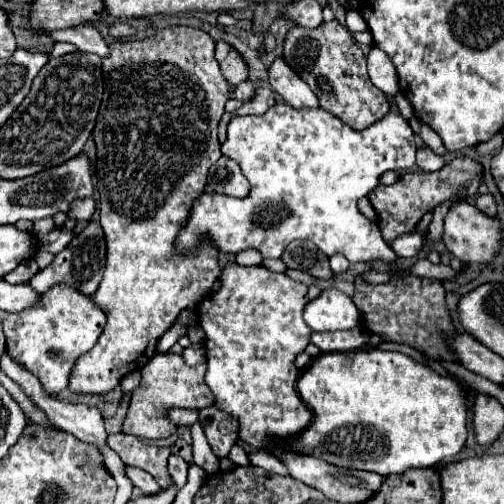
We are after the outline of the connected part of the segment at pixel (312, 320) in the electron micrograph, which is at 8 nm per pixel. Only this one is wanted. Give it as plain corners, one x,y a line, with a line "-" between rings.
336,287
324,289
304,307
304,321
312,331
340,331
360,325
354,301

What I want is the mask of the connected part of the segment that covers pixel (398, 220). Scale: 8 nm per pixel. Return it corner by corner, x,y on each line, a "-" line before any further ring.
456,157
450,163
446,163
440,171
434,173
404,173
398,177
394,185
380,185
376,187
368,199
372,201
376,213
378,213
378,227
382,231
382,237
386,241
396,239
402,233
414,231
416,223
422,219
424,213
434,211
436,205
444,201
454,201
454,197
474,197
480,185
480,171
482,165
476,159
470,157

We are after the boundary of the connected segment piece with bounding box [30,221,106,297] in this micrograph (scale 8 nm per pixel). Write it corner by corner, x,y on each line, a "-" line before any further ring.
92,221
80,235
76,235
76,237
72,239
72,245
70,245
70,247
66,247
64,251
60,251
60,253
54,257
54,261
52,261
46,269
40,269
40,271
32,277
30,285
32,285
38,293
46,293
50,287
62,283
62,285
70,285
70,287
78,289
82,295
90,297
90,295
98,289
98,285
100,285
100,281
102,281
104,261
106,261
104,233
102,233
100,225

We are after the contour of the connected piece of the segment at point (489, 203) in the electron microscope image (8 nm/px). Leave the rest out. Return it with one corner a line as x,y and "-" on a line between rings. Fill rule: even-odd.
490,193
476,197
476,203
474,203
474,205
480,207
480,211
482,211
484,215
488,215
488,217
494,217
494,215
496,215
496,203
494,203
494,197
492,197

